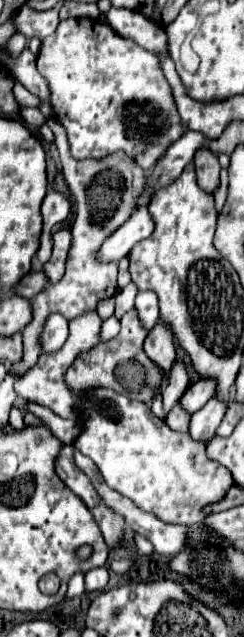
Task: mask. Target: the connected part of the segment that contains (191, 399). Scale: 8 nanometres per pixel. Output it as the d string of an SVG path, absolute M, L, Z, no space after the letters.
M196 380L188 386L188 390L180 398L180 406L184 412L198 412L210 398L214 396L214 380Z

